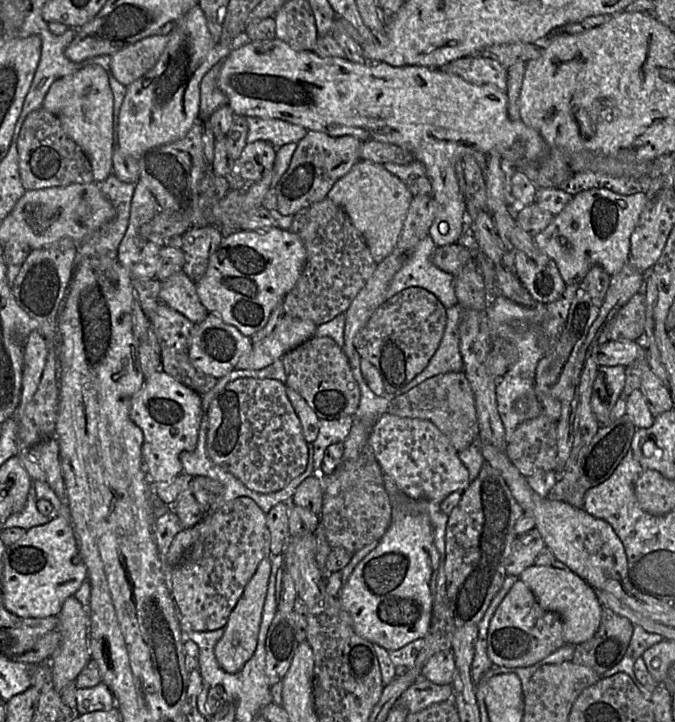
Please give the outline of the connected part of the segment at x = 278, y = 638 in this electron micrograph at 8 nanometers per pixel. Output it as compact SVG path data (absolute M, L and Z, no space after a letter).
M284 563L282 594L265 643L265 675L270 687L283 680L299 646L295 612L297 601L294 580L285 570Z

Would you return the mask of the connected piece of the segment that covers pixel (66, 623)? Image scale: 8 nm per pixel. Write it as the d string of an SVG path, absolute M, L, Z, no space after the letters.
M73 595L63 603L57 617L57 630L62 635L62 642L50 661L54 688L61 693L91 663L90 614Z

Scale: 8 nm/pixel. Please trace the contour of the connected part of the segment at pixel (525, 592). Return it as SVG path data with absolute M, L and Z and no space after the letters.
M521 580L515 581L496 609L487 633L487 656L493 667L526 668L564 646L561 617L543 609Z

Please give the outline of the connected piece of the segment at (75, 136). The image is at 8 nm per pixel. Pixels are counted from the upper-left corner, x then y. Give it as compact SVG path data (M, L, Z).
M89 64L57 79L51 84L42 107L60 120L65 133L83 150L91 164L94 181L101 182L109 177L113 170L114 100L107 72Z

